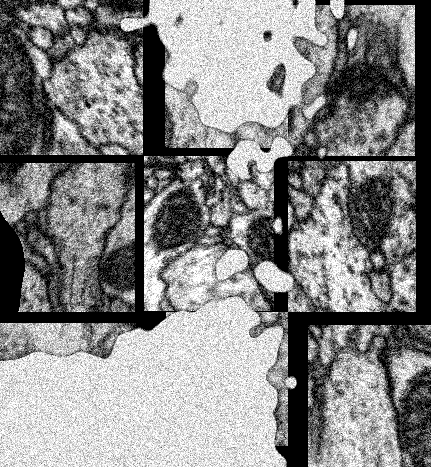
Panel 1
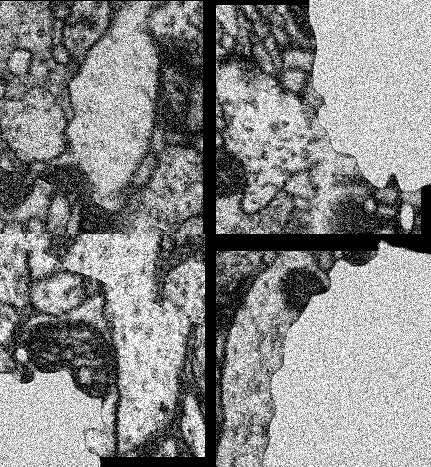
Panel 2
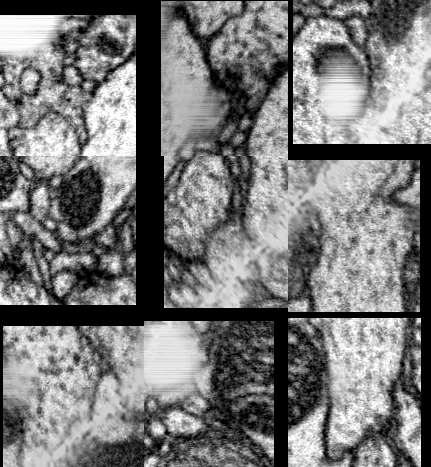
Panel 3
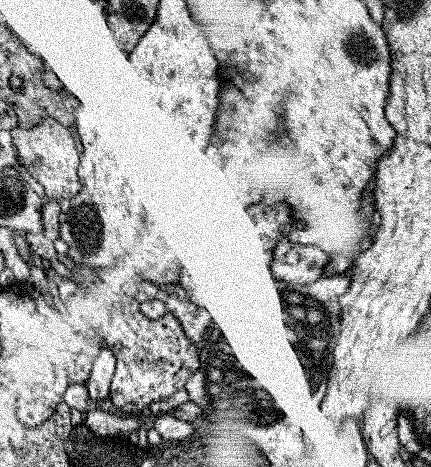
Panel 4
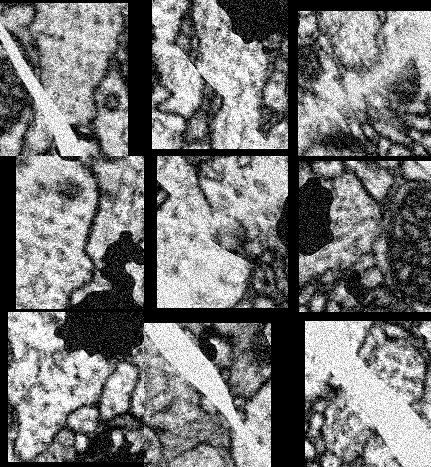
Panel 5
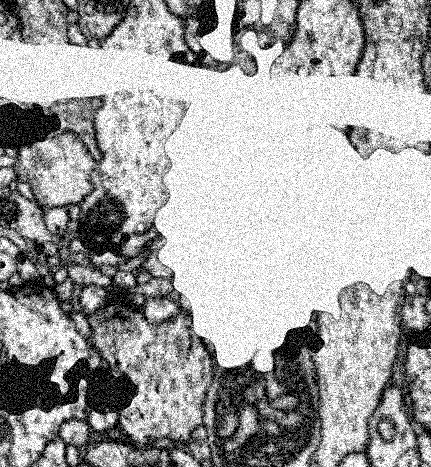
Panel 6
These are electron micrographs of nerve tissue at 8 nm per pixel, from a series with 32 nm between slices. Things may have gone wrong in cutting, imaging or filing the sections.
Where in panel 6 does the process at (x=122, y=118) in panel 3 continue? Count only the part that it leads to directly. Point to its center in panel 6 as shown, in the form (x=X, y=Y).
(x=148, y=133)

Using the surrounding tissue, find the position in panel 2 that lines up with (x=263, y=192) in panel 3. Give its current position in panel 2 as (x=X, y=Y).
(x=234, y=444)

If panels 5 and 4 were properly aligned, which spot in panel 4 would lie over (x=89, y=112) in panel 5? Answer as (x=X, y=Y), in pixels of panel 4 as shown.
(x=361, y=401)

